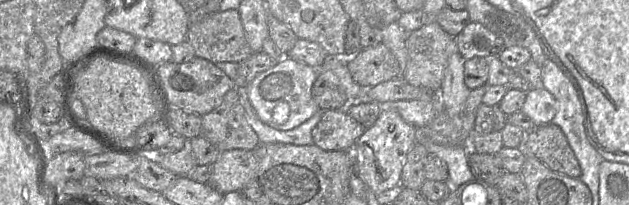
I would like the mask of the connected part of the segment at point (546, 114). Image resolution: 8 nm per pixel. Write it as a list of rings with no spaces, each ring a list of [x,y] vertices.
[[[544,87],[532,88],[526,92],[521,112],[536,126],[550,124],[556,114],[556,100]]]

